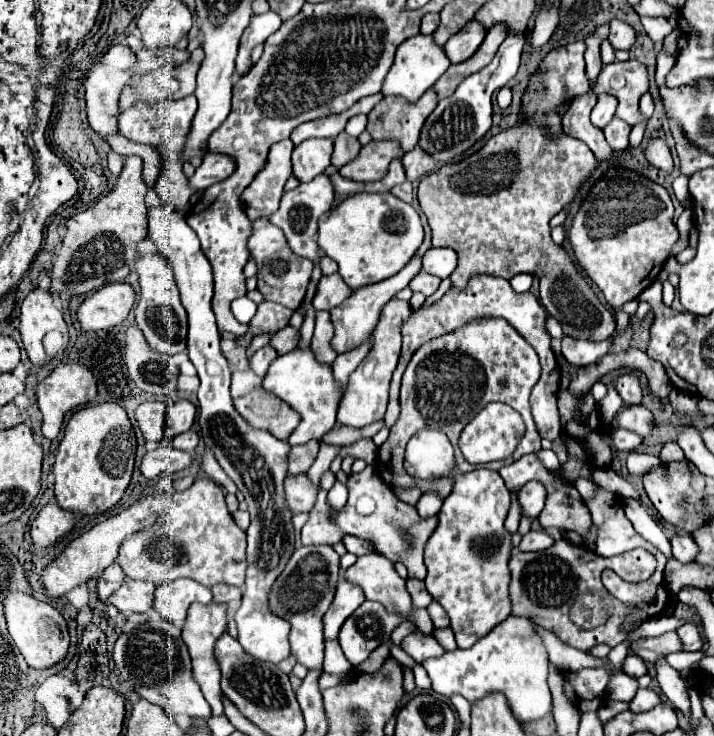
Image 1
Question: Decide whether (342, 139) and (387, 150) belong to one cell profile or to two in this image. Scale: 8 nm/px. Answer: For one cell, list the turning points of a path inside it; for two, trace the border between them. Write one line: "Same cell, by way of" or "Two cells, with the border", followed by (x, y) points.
Two cells, with the border (339, 170), (344, 165), (346, 165), (346, 163), (349, 163), (350, 161), (352, 161), (352, 159), (355, 159), (358, 156), (361, 146)

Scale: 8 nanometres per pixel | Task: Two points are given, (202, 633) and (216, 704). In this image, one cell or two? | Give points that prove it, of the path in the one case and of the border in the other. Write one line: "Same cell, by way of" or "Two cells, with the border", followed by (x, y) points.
Same cell, by way of (211, 669)

